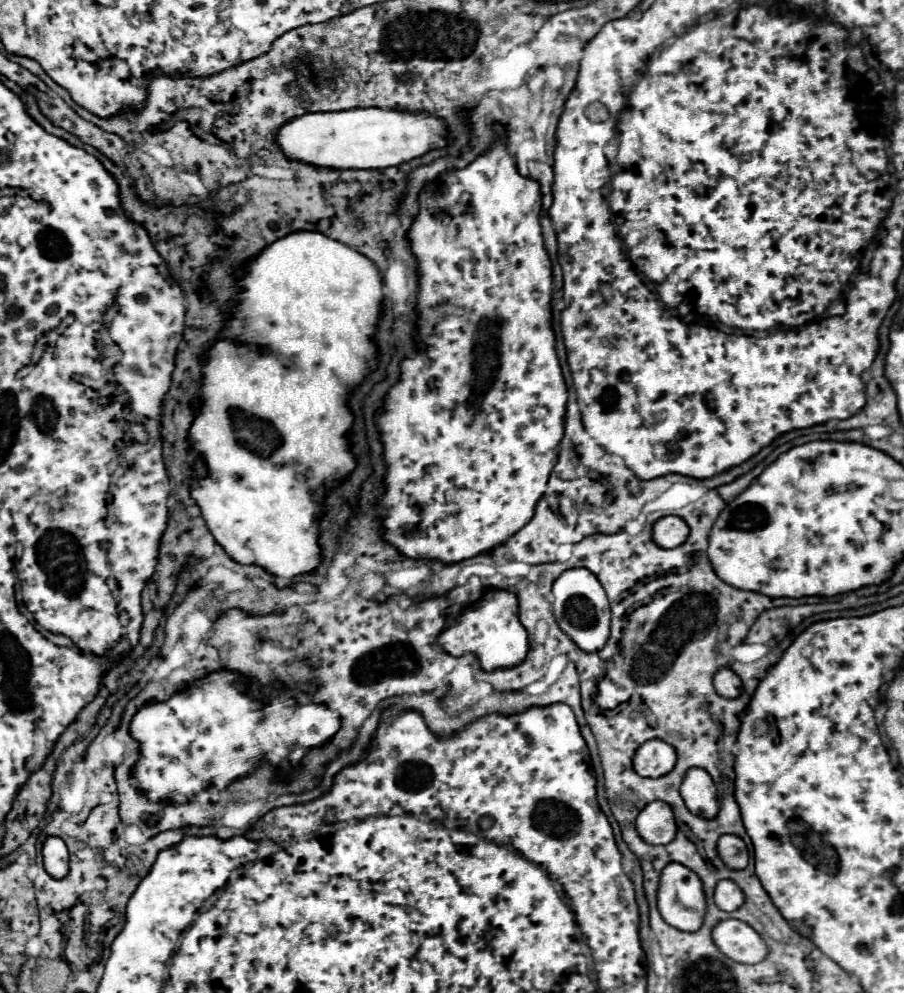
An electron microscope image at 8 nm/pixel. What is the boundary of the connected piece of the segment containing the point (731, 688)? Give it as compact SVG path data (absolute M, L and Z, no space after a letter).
M720 669L714 675L714 687L722 697L728 697L728 699L734 699L734 697L738 697L742 693L740 677L730 669Z

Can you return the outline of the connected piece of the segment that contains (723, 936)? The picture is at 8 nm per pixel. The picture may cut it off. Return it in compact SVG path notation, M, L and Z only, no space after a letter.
M738 919L720 921L712 931L712 939L718 949L736 963L756 965L766 959L766 953L770 953L766 941L762 941L762 935Z

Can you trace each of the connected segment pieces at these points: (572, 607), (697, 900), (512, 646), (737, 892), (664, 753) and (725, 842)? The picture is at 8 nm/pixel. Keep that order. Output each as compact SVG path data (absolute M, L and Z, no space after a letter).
M568 569L564 571L552 587L554 593L554 617L558 621L558 627L586 653L600 651L608 637L610 637L610 603L608 597L596 579L594 573L588 569Z
M670 863L662 871L662 877L660 877L658 909L660 909L662 919L668 925L682 929L686 933L696 933L702 927L702 921L704 921L704 915L706 915L706 895L704 895L700 877L680 863Z
M488 591L472 609L448 609L446 625L446 631L438 637L442 649L454 657L476 653L484 671L492 671L496 667L514 667L522 663L528 653L528 633L518 621L518 601L514 593Z
M720 881L716 885L716 893L714 893L714 901L722 911L734 911L742 907L742 889L738 889L738 885L734 881Z
M650 739L638 747L634 755L634 769L642 777L662 777L676 765L676 753L666 741Z
M722 835L718 839L718 853L730 869L746 869L748 865L748 847L738 835Z

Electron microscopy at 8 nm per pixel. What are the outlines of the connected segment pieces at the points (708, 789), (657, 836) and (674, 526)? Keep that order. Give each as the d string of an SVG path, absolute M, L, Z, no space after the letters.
M688 769L682 787L682 799L690 813L702 819L714 819L718 815L718 795L712 777L704 769Z
M652 801L646 805L638 819L636 829L640 837L650 845L666 845L676 837L676 821L674 811L664 801Z
M674 515L658 519L654 525L654 533L652 533L654 541L664 549L674 549L682 545L688 535L690 535L690 527L686 525L686 521Z

